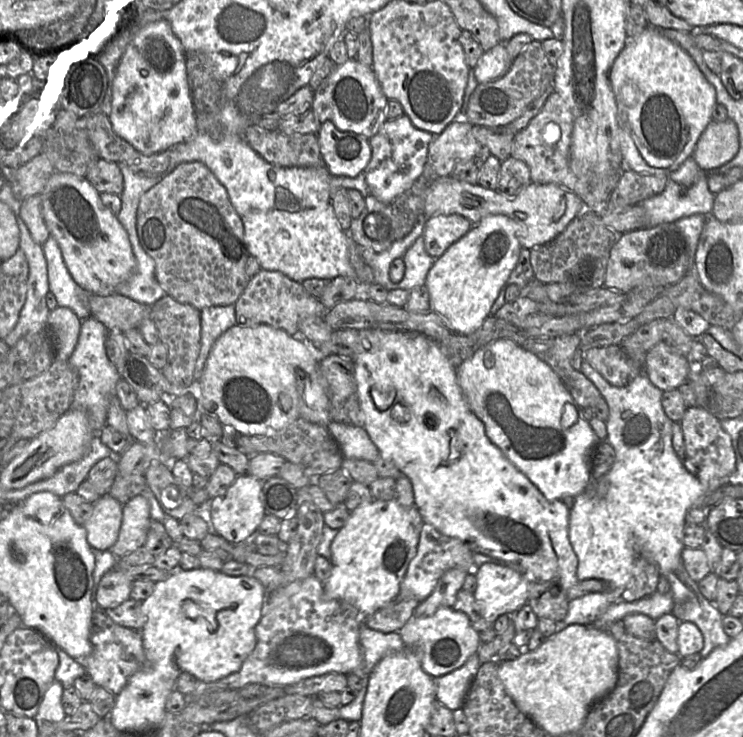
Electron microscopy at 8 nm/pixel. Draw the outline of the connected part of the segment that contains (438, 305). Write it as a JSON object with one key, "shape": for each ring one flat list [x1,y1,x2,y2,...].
{"shape":[[503,215,482,218,435,259,426,279,431,311,439,314,448,329,468,335,478,330,514,269,521,249,515,222]]}

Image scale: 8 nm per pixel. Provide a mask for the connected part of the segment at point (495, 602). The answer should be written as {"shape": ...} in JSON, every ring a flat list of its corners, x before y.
{"shape":[[484,563,477,567,473,593,481,617,493,624,502,614,514,614,528,602,529,580,510,567]]}

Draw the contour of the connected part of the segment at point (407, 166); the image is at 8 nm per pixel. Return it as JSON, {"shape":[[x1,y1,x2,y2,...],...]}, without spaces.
{"shape":[[407,115,386,120,379,131,369,139,371,158,364,169,370,194,379,201,391,204,393,200,422,176,429,145,434,135,416,128]]}

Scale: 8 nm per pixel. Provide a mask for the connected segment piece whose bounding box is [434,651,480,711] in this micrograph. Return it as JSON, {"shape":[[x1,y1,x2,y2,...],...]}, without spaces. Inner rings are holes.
{"shape":[[476,651,458,669,435,677,436,699,452,711,462,709,479,667,480,662]]}

